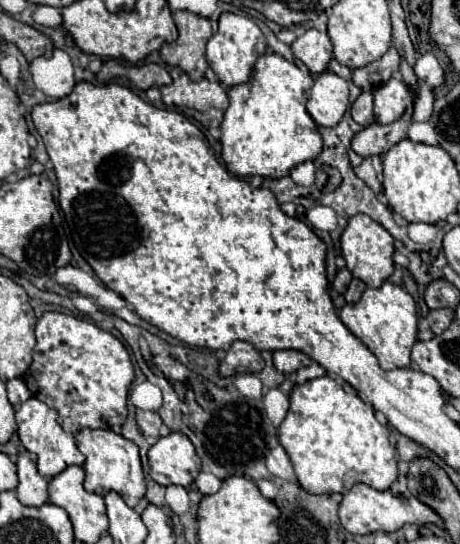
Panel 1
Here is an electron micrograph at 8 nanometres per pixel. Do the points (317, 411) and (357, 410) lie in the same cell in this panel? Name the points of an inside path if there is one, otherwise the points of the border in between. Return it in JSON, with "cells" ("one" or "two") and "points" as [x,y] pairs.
{"cells":"one","points":[[338,398],[346,412]]}

